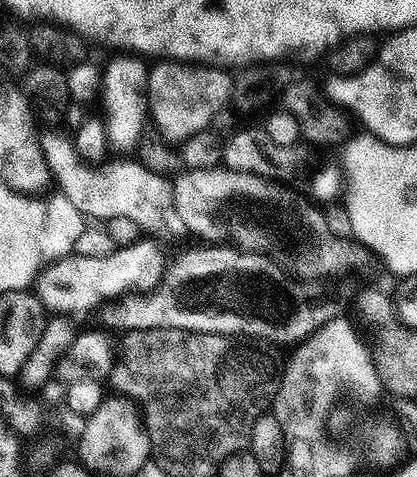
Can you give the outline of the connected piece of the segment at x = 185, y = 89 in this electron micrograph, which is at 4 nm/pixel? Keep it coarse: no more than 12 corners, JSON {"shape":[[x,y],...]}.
{"shape":[[162,59],[147,112],[166,141],[206,131],[235,96],[224,68]]}

